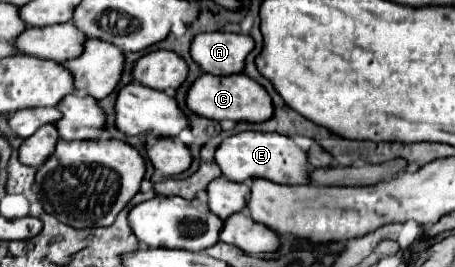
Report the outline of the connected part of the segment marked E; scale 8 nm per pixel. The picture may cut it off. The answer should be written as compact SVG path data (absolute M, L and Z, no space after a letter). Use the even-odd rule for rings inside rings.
M239 132L223 140L217 148L215 160L223 176L231 182L245 182L253 178L265 178L277 184L311 184L311 170L307 164L307 154L287 136L277 132Z

